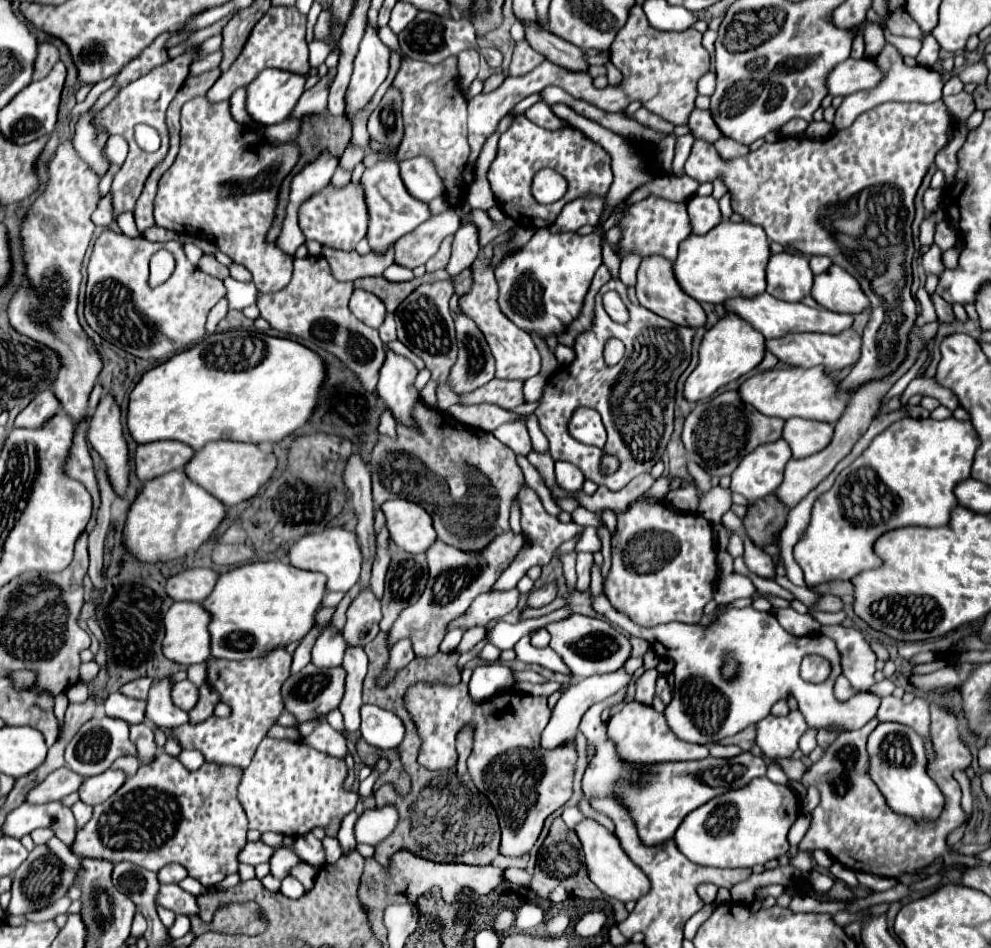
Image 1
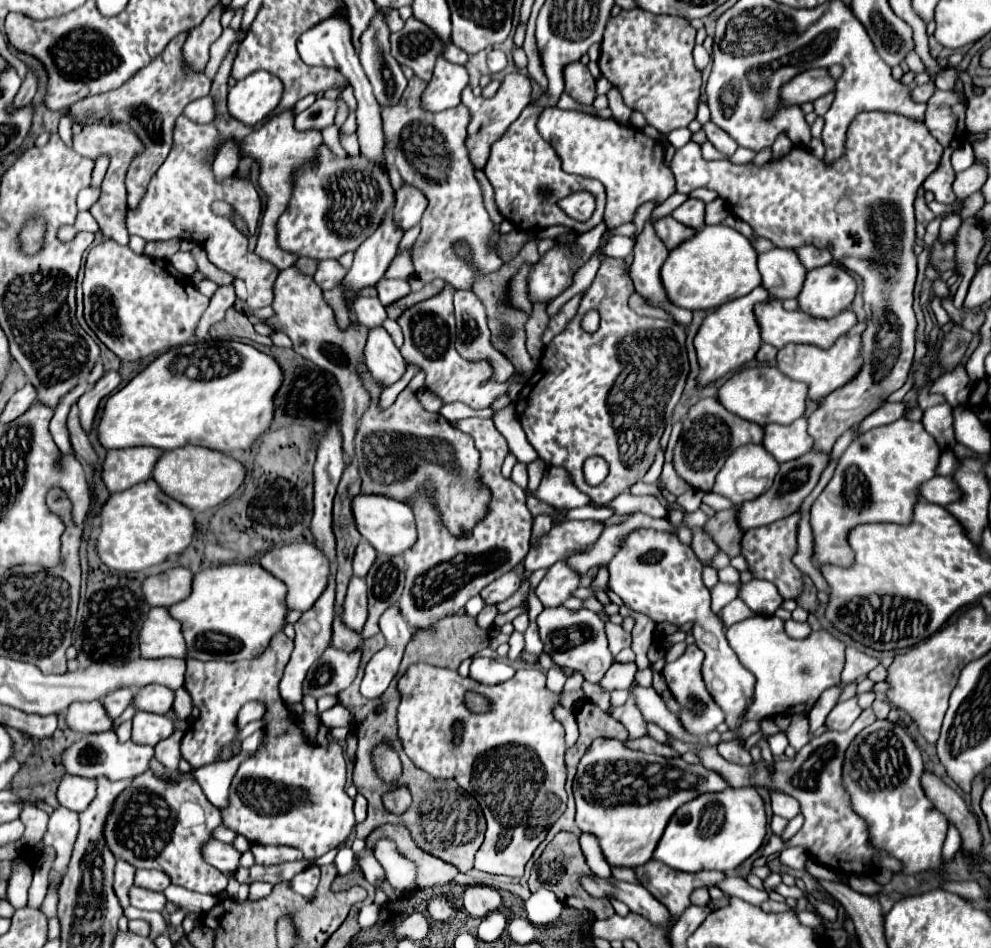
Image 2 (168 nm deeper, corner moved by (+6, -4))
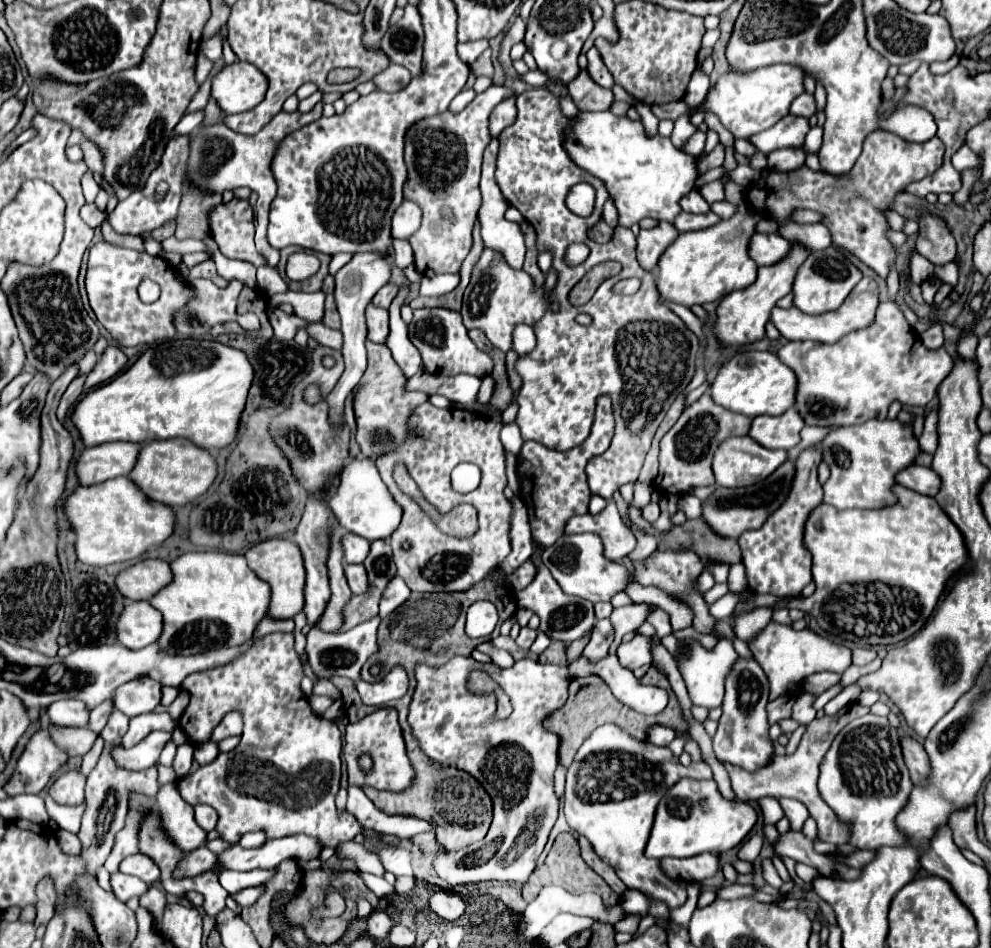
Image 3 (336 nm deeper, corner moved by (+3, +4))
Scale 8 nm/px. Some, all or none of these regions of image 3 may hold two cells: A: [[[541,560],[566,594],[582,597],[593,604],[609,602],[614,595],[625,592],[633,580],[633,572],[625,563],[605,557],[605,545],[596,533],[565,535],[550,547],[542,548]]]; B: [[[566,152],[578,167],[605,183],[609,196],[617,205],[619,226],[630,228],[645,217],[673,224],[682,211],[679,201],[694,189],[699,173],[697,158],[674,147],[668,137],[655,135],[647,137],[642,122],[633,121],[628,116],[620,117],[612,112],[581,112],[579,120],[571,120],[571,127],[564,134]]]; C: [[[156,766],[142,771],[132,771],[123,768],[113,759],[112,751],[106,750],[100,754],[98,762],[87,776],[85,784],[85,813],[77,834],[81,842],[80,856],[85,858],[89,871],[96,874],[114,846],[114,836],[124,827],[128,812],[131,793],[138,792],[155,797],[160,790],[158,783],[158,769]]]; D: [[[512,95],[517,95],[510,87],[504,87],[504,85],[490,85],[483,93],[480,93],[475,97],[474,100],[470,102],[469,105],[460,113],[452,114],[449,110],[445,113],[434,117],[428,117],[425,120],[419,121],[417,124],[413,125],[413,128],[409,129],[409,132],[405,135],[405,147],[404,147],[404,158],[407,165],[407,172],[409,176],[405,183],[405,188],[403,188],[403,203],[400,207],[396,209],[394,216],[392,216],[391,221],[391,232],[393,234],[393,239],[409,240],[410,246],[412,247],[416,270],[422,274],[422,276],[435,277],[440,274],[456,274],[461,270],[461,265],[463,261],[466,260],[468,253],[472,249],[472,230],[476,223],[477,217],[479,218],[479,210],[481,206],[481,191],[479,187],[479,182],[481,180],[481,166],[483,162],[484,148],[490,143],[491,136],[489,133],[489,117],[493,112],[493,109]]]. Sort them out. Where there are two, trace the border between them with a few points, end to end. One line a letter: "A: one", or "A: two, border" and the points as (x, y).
A: one
B: one
C: one
D: two, border (404, 200), (411, 200), (415, 203), (422, 215), (419, 228), (409, 240)

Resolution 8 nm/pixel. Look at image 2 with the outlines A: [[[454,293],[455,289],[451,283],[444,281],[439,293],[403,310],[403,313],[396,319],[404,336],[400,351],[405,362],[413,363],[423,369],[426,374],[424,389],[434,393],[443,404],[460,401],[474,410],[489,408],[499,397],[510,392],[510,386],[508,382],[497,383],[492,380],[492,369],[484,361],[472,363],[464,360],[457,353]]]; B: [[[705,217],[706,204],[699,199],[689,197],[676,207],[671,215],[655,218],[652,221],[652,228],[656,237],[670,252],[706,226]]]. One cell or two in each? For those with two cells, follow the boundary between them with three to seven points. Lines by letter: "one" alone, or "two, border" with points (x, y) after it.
A: one
B: two, border (671, 215), (684, 224), (696, 230)

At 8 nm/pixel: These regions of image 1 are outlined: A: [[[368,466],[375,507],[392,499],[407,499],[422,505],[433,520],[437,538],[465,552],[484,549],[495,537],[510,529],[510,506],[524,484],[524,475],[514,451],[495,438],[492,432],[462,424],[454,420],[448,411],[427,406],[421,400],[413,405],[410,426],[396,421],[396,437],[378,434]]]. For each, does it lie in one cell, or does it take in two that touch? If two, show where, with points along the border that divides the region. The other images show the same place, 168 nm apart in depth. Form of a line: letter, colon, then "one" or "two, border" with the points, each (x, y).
A: one

